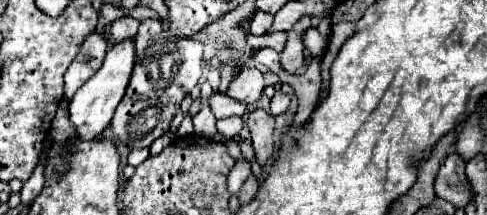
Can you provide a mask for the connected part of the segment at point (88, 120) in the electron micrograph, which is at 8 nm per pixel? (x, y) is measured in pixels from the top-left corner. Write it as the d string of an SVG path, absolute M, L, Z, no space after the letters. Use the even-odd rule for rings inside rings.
M124 40L122 44L112 46L104 58L102 68L94 74L94 78L90 78L74 94L74 98L70 102L70 120L72 120L72 126L74 126L76 136L80 140L92 140L92 138L100 136L102 130L110 124L112 114L126 92L126 86L128 86L128 80L130 80L130 74L134 68L134 56L136 54L134 54L134 42L132 40Z

